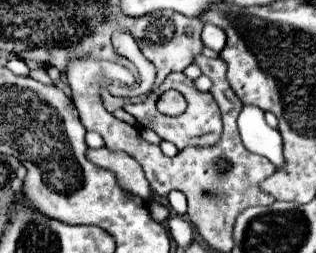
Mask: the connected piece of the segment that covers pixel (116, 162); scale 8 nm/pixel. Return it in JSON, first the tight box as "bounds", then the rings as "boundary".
{"bounds":[86,147,152,201],"boundary":[[[102,147],[102,149],[88,149],[86,157],[92,163],[96,163],[96,165],[108,169],[108,171],[112,171],[116,175],[120,187],[124,187],[126,191],[130,191],[130,193],[134,193],[134,195],[150,201],[152,191],[150,191],[148,179],[144,177],[142,167],[130,155],[126,155],[126,153],[114,153],[114,151]]]}

